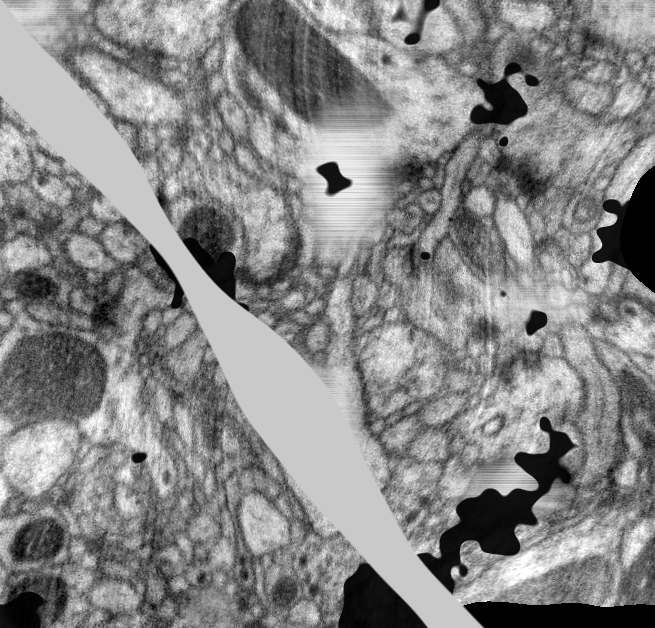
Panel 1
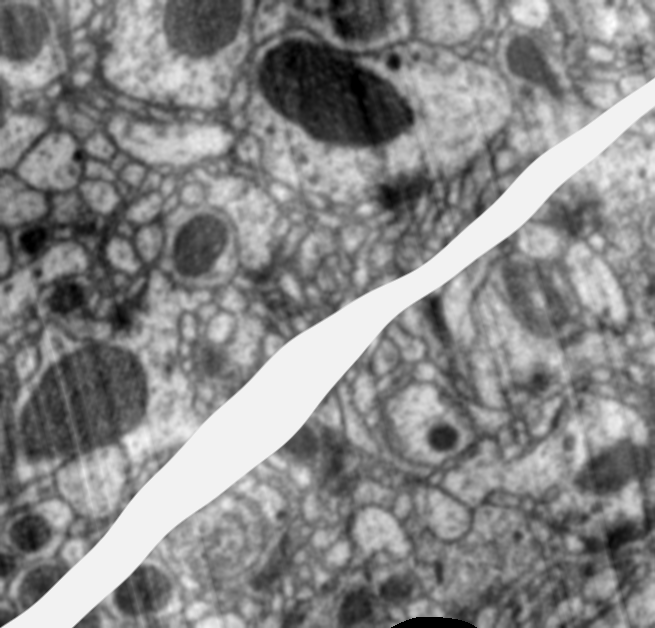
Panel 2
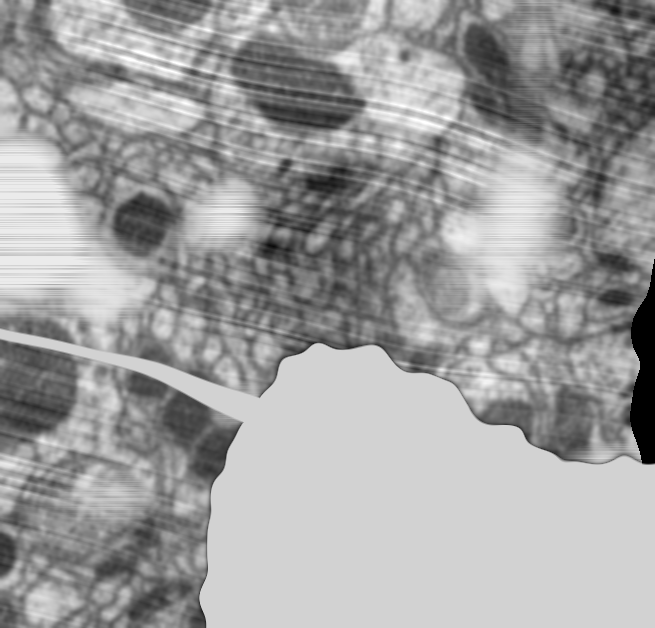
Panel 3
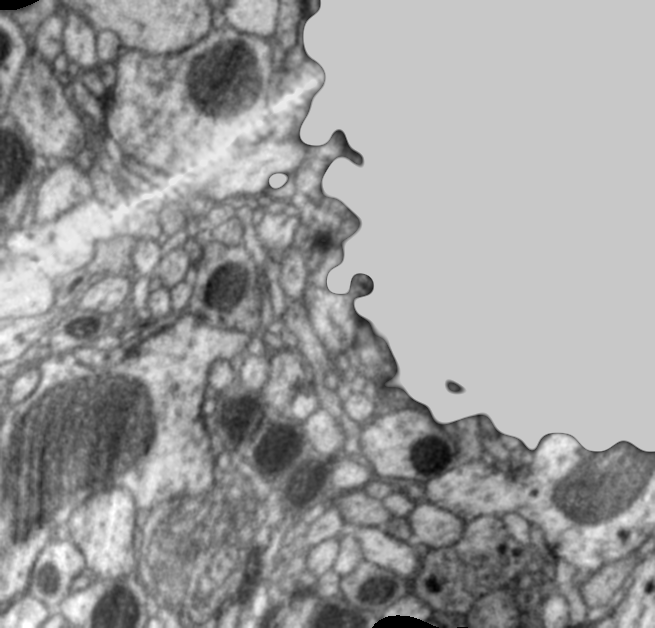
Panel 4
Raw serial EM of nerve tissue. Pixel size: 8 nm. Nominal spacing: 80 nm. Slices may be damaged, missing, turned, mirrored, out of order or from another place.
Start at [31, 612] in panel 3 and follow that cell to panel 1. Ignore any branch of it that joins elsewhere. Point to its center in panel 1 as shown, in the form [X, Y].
[116, 596]

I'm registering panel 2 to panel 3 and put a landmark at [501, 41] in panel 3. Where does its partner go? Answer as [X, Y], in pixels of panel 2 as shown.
[548, 48]

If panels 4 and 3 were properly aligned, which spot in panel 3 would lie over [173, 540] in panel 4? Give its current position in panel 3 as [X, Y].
[67, 495]

